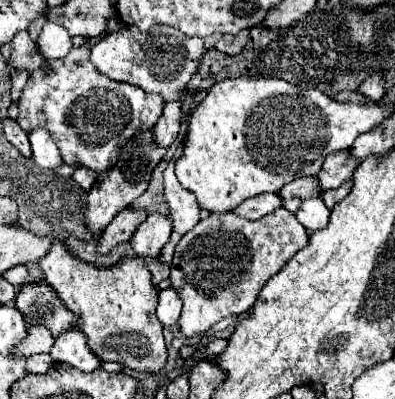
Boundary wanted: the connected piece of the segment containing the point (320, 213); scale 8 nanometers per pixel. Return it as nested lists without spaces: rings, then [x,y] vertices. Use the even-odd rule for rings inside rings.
[[[320,197],[316,199],[306,199],[302,201],[300,209],[296,211],[296,219],[308,229],[308,231],[316,231],[328,225],[328,207],[324,205],[324,201]]]

